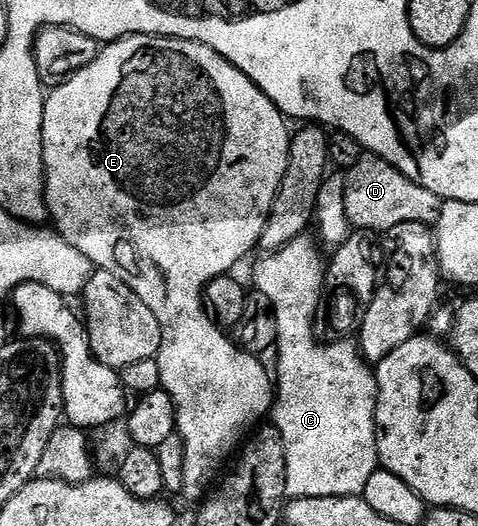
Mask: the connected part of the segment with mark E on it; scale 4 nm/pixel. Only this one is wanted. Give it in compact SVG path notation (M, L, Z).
M130 34L127 38L103 45L96 60L92 60L88 68L80 68L80 72L66 79L64 84L53 87L46 98L42 151L46 161L46 205L49 217L52 222L54 218L53 225L65 242L88 256L95 268L120 276L120 280L124 280L124 284L128 284L128 288L132 288L132 292L136 292L136 296L140 296L140 300L144 300L148 308L152 308L152 316L156 316L162 333L162 347L159 348L157 357L162 377L161 389L166 390L168 396L172 396L174 411L178 414L176 433L184 440L184 488L181 497L195 504L201 503L207 497L206 481L221 468L222 461L230 453L233 455L239 449L240 443L247 437L246 426L252 425L253 422L261 423L261 418L271 413L276 397L271 371L269 374L262 367L263 359L241 349L237 342L228 337L227 331L219 328L210 319L204 295L206 285L212 279L219 278L222 274L230 274L233 266L241 258L248 257L254 246L256 250L261 243L262 233L270 218L280 184L284 180L284 172L288 168L292 130L286 125L287 119L277 104L227 58L199 42L189 42L183 38L159 38L157 34Z

